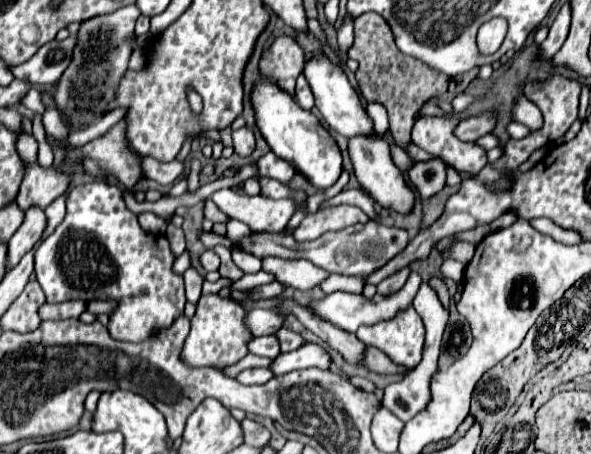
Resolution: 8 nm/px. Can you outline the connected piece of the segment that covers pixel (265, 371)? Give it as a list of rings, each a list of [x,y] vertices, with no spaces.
[[[249,368],[249,370],[239,372],[237,382],[241,382],[241,384],[263,384],[269,378],[273,378],[269,368]]]

